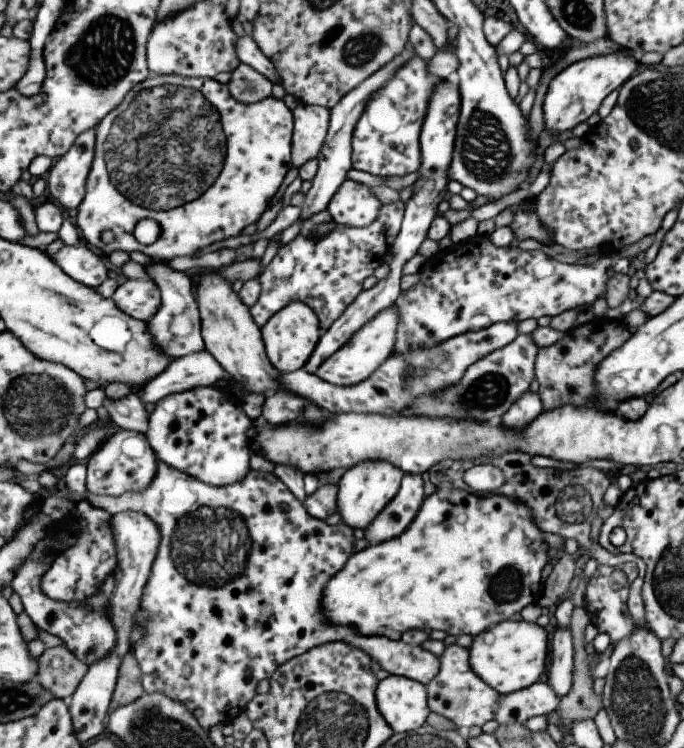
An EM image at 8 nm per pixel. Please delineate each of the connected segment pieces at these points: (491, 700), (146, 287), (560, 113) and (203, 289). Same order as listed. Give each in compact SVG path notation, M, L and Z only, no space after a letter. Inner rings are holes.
M456 644L446 646L439 656L440 670L426 687L428 708L454 722L457 728L484 726L488 720L494 720L494 706L501 696L472 672L469 656L466 647Z
M128 279L118 286L111 298L122 312L146 323L158 314L163 301L152 279Z
M625 49L616 50L614 54L582 59L564 68L558 76L554 76L544 97L544 129L552 136L560 136L588 120L594 112L598 112L602 100L618 90L636 72L640 63L634 54Z
M204 270L201 275L196 300L207 352L232 376L233 385L243 388L246 392L269 395L280 391L280 374L265 353L261 327L254 322L250 307L240 300L238 293L233 290L233 283L226 282L226 278L222 278L219 271Z

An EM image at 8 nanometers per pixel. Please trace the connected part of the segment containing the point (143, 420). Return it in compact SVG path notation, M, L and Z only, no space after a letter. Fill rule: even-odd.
M137 391L131 392L120 398L120 400L111 400L106 397L104 408L110 414L110 420L113 429L130 430L146 434L148 430L148 412L145 409Z

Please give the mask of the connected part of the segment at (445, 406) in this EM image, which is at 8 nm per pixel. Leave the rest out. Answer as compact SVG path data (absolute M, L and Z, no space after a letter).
M520 334L508 346L488 354L486 358L480 358L466 370L456 386L448 386L446 390L442 390L441 397L430 398L428 394L426 398L416 398L406 413L426 418L446 417L458 422L478 420L484 423L496 416L504 416L515 401L529 390L531 380L535 378L538 349L531 335Z

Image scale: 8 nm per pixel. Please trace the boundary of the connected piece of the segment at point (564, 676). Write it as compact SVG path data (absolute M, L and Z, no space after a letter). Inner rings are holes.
M556 628L549 642L552 662L546 684L556 692L558 698L564 698L570 692L573 683L575 648L569 628Z

